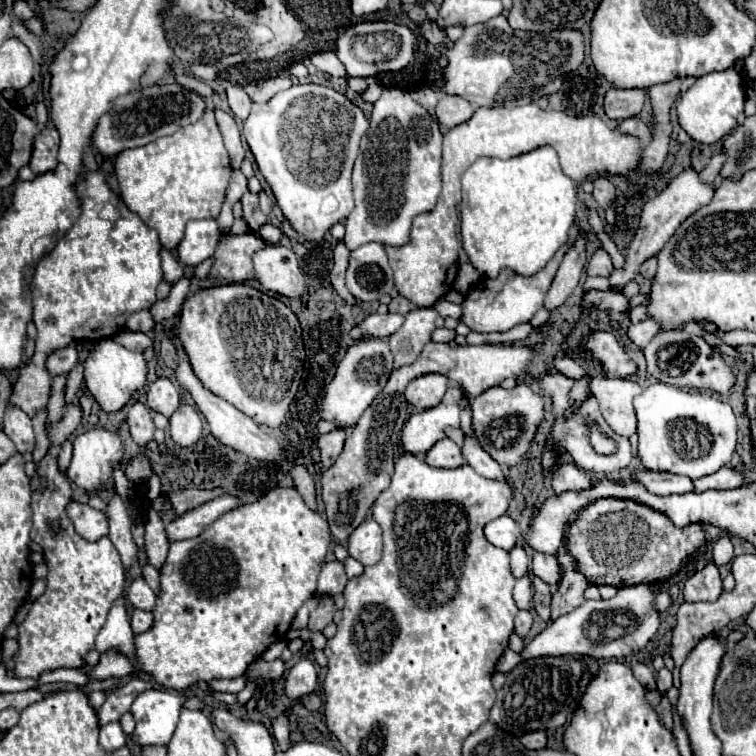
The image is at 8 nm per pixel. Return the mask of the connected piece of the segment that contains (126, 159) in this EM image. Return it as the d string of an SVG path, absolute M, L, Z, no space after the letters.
M206 110L202 120L184 126L172 136L120 152L114 164L122 200L146 226L158 230L160 242L168 250L176 250L188 220L216 218L220 214L232 172L212 110Z

